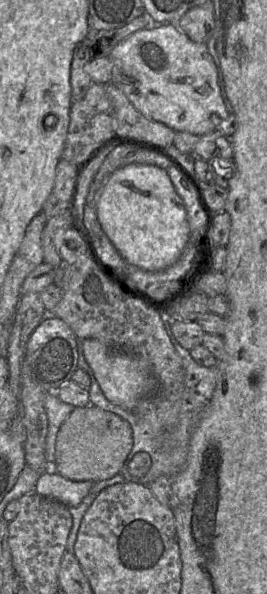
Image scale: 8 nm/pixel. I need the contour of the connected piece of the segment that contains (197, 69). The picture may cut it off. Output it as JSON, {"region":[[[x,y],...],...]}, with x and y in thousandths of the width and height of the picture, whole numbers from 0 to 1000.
{"region":[[[644,40],[521,51],[446,71],[408,91],[423,104],[427,140],[543,197],[599,205],[655,222],[708,222],[734,229],[798,224],[858,192],[828,162],[813,113],[772,72],[723,71]]]}

